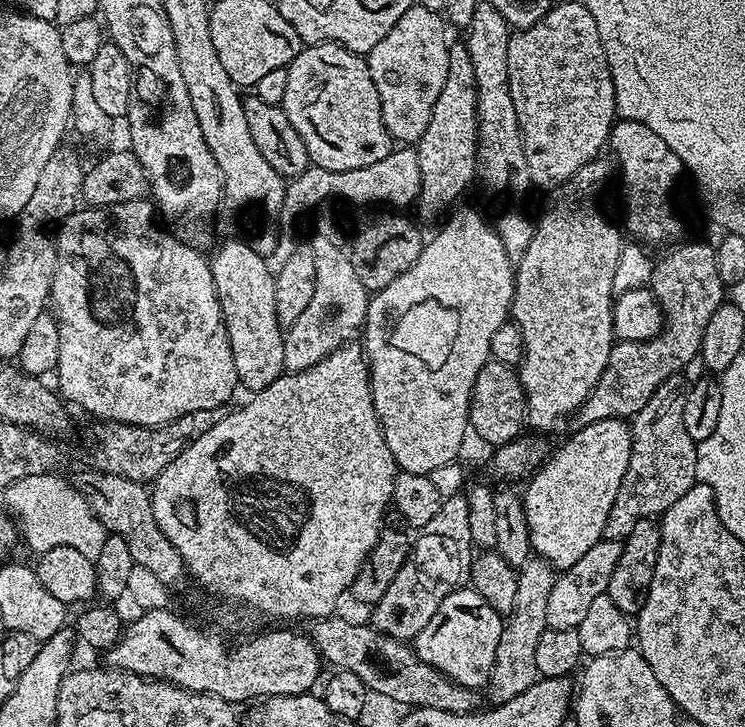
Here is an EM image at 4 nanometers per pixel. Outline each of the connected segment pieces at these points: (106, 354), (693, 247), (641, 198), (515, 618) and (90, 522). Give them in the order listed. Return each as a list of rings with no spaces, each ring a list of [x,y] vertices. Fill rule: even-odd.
[[[148,198],[124,201],[105,208],[84,206],[59,221],[58,231],[54,236],[56,269],[50,297],[50,308],[54,313],[58,330],[58,362],[54,369],[54,377],[56,376],[57,382],[60,383],[59,395],[69,405],[77,404],[78,407],[85,408],[90,415],[97,416],[95,419],[100,422],[157,428],[166,422],[174,422],[174,418],[182,418],[182,414],[190,414],[193,410],[224,408],[227,400],[238,392],[234,354],[230,350],[230,338],[226,334],[211,263],[203,251],[182,243],[167,227],[159,228],[156,220],[158,221],[158,216],[154,211],[153,201]]]
[[[684,244],[673,247],[661,260],[652,265],[651,289],[664,311],[665,327],[649,340],[621,340],[613,343],[610,362],[598,378],[598,386],[590,390],[586,402],[576,409],[577,425],[603,420],[622,420],[638,414],[646,402],[666,382],[666,378],[683,373],[690,358],[700,354],[702,333],[714,315],[714,310],[725,303],[726,286],[718,274],[715,247],[708,244]],[[681,247],[681,248],[680,248]],[[673,251],[673,252],[672,252]]]
[[[617,119],[612,125],[610,148],[616,151],[615,163],[618,165],[618,180],[624,187],[624,208],[628,211],[628,228],[633,237],[651,244],[672,246],[681,239],[684,228],[678,217],[672,213],[672,187],[676,184],[680,172],[685,171],[684,163],[646,126],[637,120]],[[620,163],[620,164],[619,164]],[[677,239],[677,240],[676,240]],[[676,240],[676,241],[675,241]]]
[[[539,558],[527,560],[516,573],[518,594],[514,601],[514,610],[507,617],[502,638],[498,638],[498,650],[494,653],[494,670],[490,670],[486,685],[486,692],[493,696],[496,704],[505,704],[510,698],[518,698],[526,690],[530,690],[530,686],[538,679],[534,654],[538,647],[538,638],[542,638],[544,629],[548,627],[546,605],[557,575],[557,569]]]
[[[56,475],[27,476],[3,489],[2,496],[13,508],[11,511],[18,521],[23,543],[25,540],[36,554],[54,550],[54,546],[74,546],[74,550],[95,561],[106,535],[102,522],[98,522],[75,483],[68,481],[67,484],[62,477]]]

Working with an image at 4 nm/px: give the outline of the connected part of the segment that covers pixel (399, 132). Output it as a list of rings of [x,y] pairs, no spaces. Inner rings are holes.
[[[414,4],[410,11],[394,24],[394,30],[390,30],[390,34],[386,34],[386,38],[382,38],[382,42],[378,42],[378,46],[374,46],[374,50],[367,53],[368,69],[380,95],[382,122],[388,133],[399,143],[417,143],[429,125],[434,102],[437,101],[438,94],[445,85],[446,74],[449,72],[450,44],[449,41],[446,42],[445,30],[448,30],[447,25],[439,13]]]

